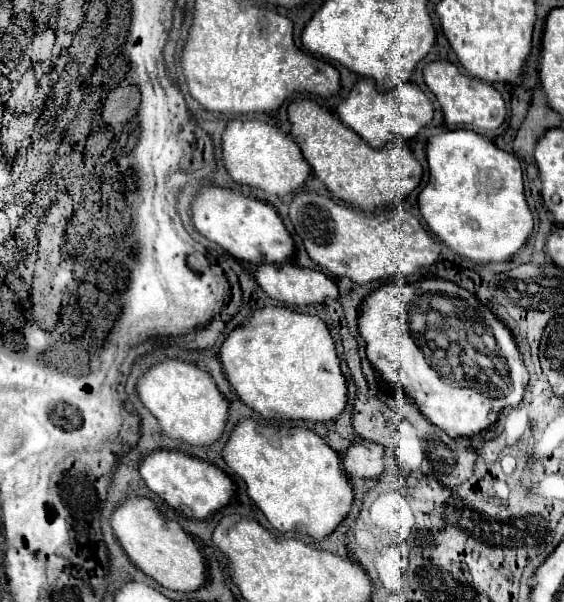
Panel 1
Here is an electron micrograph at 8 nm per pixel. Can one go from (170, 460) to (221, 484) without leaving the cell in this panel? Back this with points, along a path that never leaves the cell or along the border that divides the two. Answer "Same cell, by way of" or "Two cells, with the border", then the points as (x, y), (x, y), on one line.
Same cell, by way of (194, 490), (218, 487)

